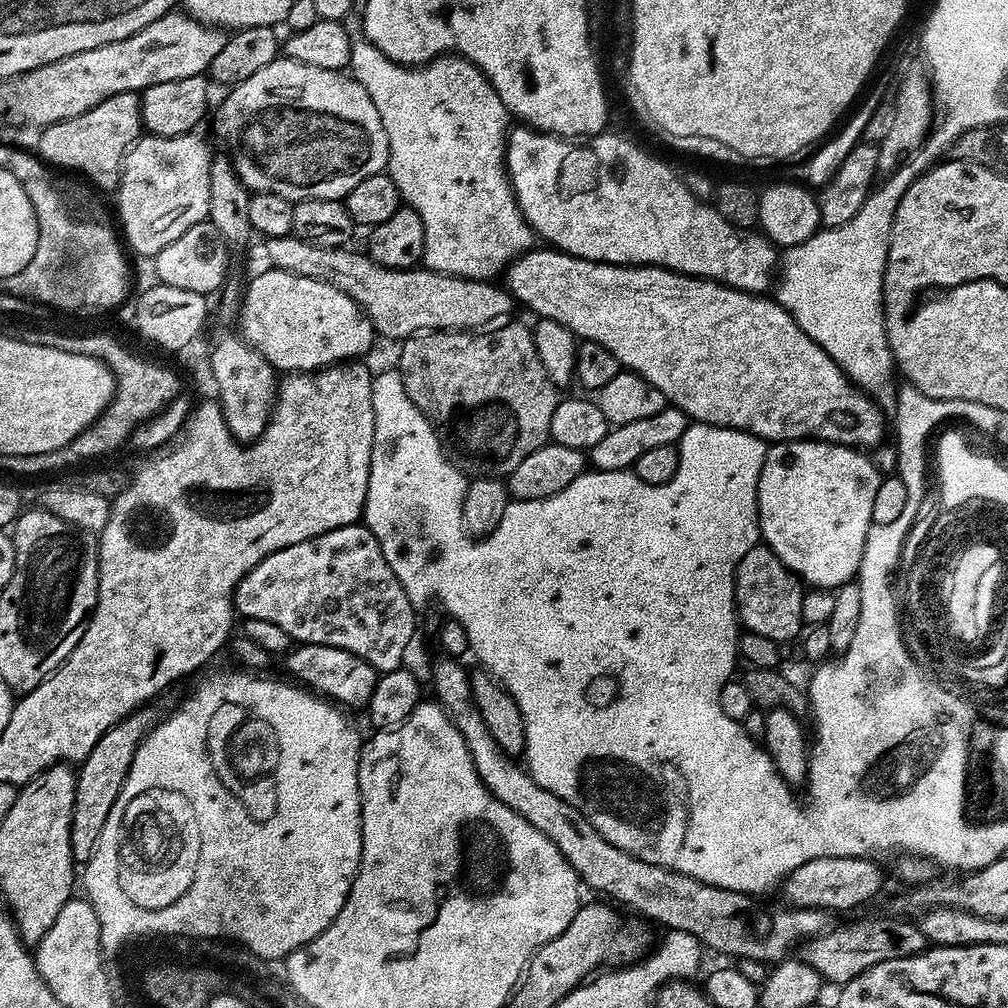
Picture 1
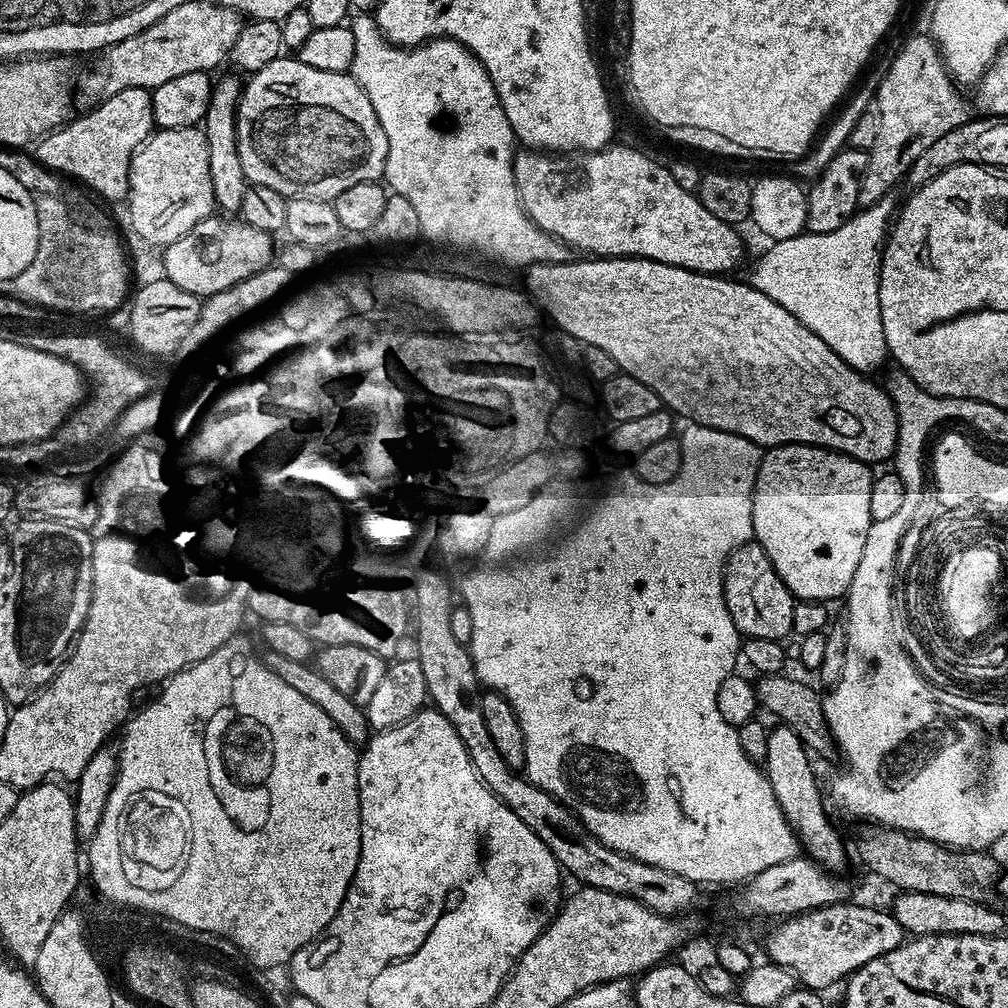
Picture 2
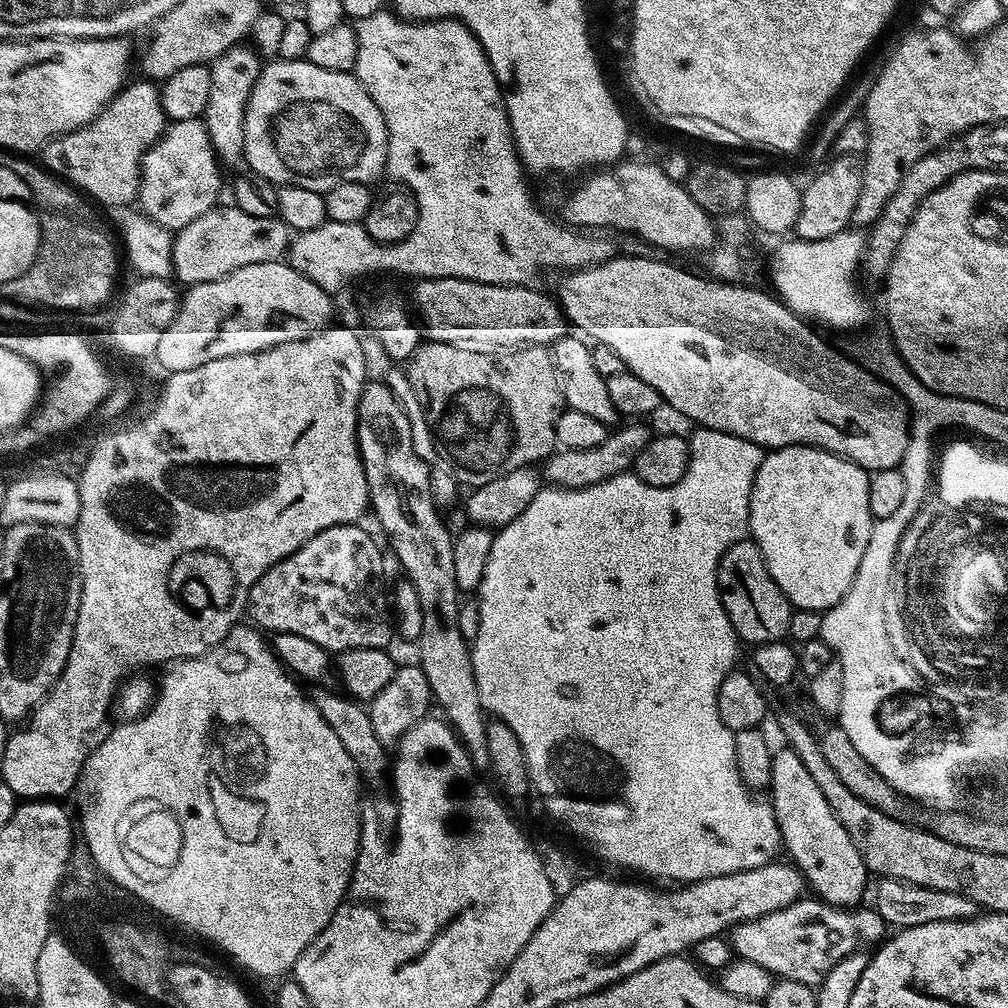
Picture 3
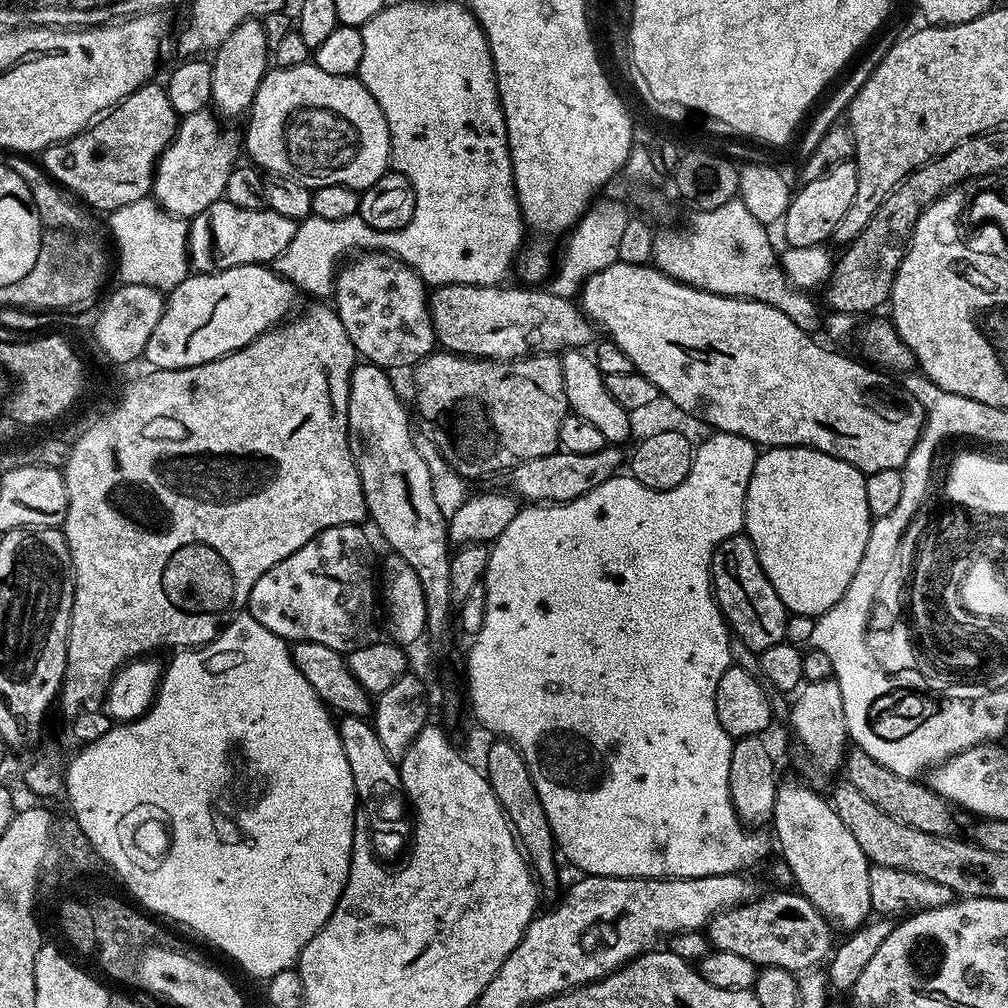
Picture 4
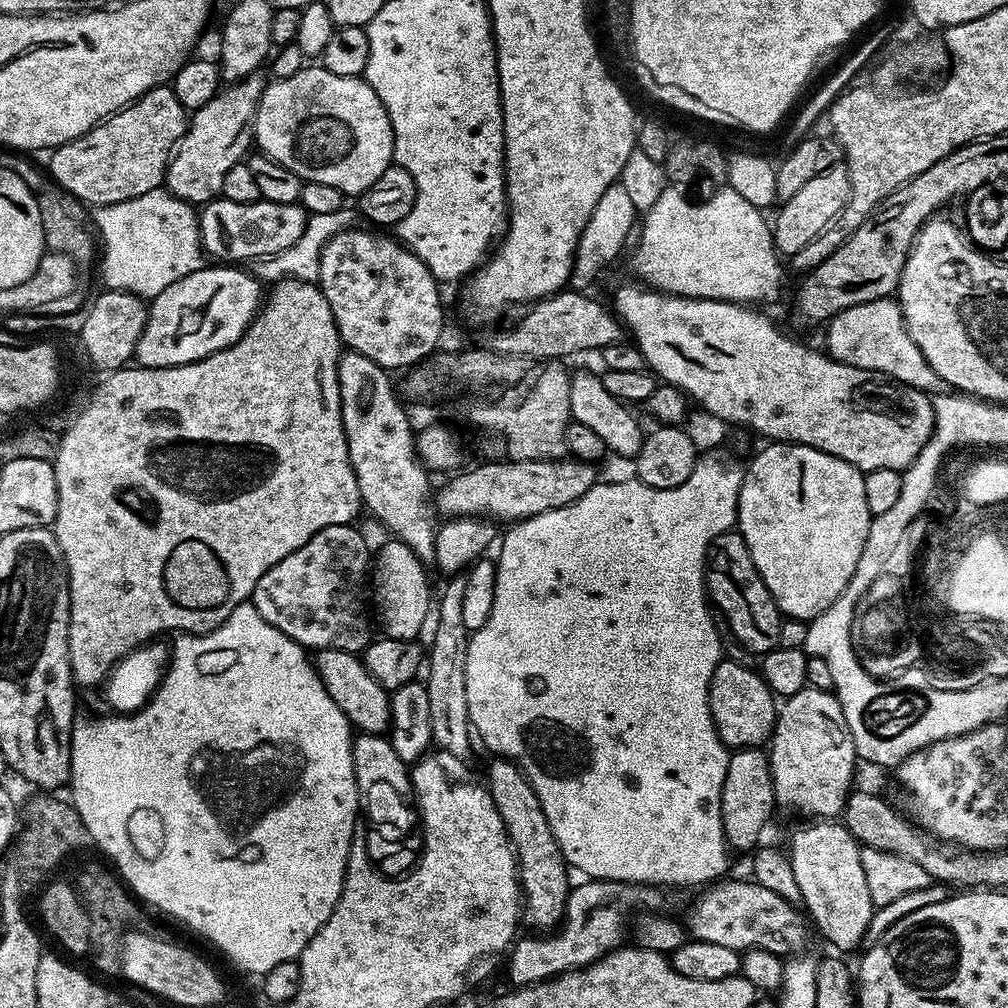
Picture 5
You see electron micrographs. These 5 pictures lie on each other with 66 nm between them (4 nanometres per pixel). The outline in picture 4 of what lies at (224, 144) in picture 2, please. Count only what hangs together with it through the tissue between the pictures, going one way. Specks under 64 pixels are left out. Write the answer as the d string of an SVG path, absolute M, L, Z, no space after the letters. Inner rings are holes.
M254 19L242 22L242 26L234 26L234 30L230 30L227 38L214 49L210 63L212 65L211 107L215 115L225 121L236 120L240 115L241 119L251 109L254 94L258 94L258 86L270 70L270 45L263 23L259 19Z

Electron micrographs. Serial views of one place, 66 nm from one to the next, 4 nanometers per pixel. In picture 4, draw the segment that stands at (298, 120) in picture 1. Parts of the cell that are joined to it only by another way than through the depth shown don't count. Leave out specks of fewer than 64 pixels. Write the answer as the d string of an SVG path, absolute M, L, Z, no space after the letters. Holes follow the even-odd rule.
M314 62L293 68L273 67L262 78L258 94L247 113L248 133L243 133L242 144L255 167L273 176L294 178L307 188L346 186L363 190L378 182L389 171L389 152L392 149L388 123L378 102L356 76L326 74Z

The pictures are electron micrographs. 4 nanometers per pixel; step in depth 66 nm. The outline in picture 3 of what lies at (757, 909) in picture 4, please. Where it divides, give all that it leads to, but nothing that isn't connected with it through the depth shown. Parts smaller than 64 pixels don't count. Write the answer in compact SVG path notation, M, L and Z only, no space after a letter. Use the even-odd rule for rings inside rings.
M801 898L796 900L790 906L786 906L782 910L774 910L772 914L762 914L756 920L747 920L741 924L736 925L735 928L731 929L730 932L730 943L732 945L733 953L741 960L749 960L750 962L758 962L758 966L762 966L766 971L771 972L773 977L779 978L781 980L793 980L794 982L802 982L803 984L809 986L819 986L822 984L823 979L826 978L826 974L830 973L830 970L836 963L839 962L843 956L850 955L852 952L857 951L857 949L864 950L869 946L867 944L872 944L871 946L876 946L885 939L886 925L884 920L880 915L875 912L871 907L864 908L865 906L857 907L855 910L852 908L835 908L832 904L826 904L823 900L819 898Z

